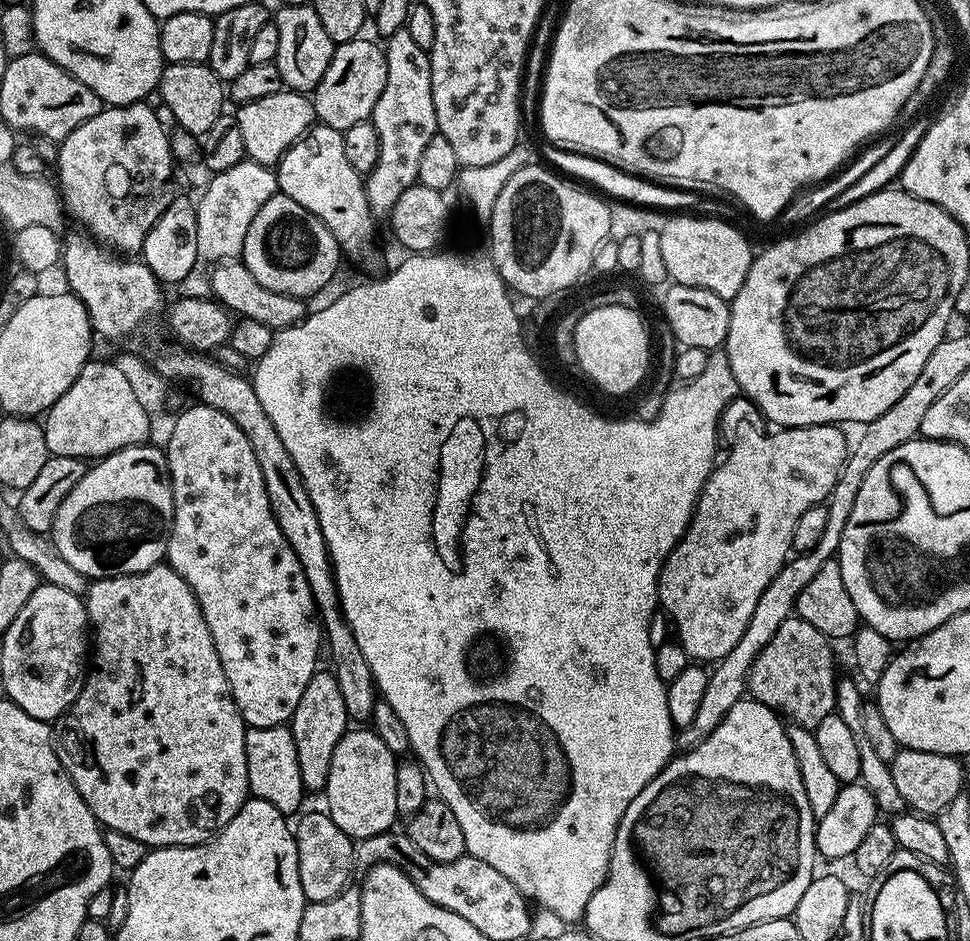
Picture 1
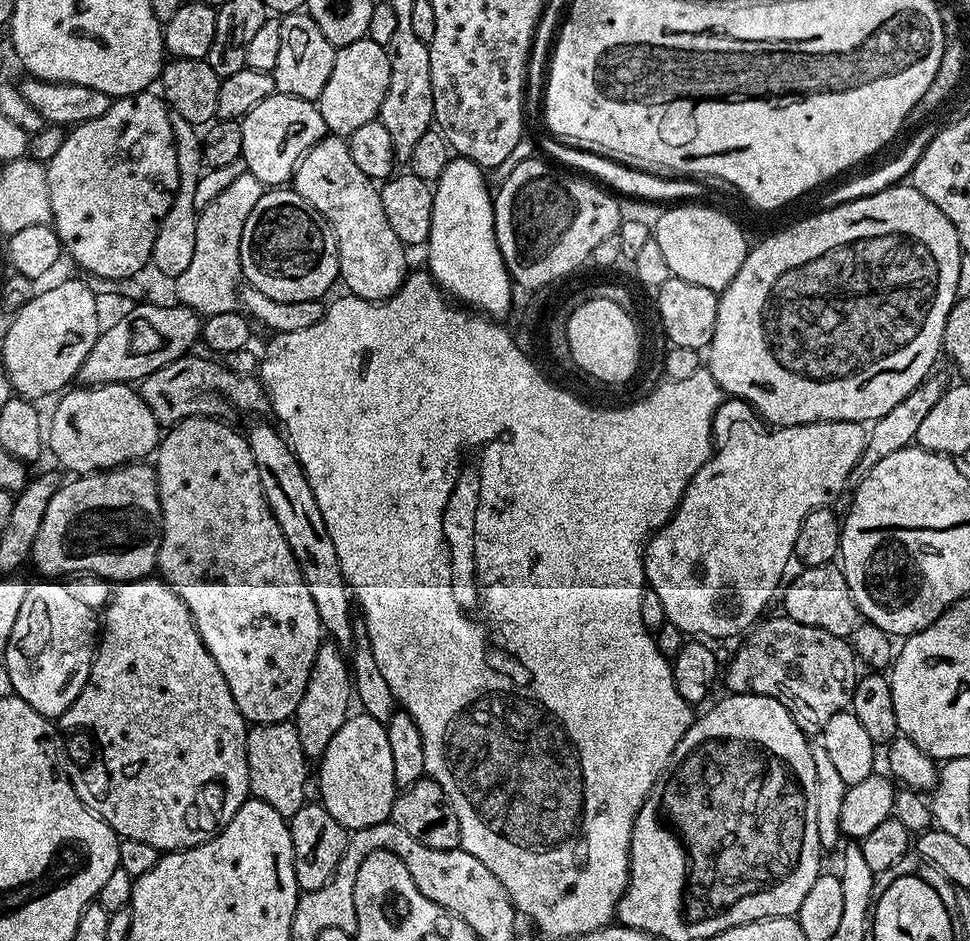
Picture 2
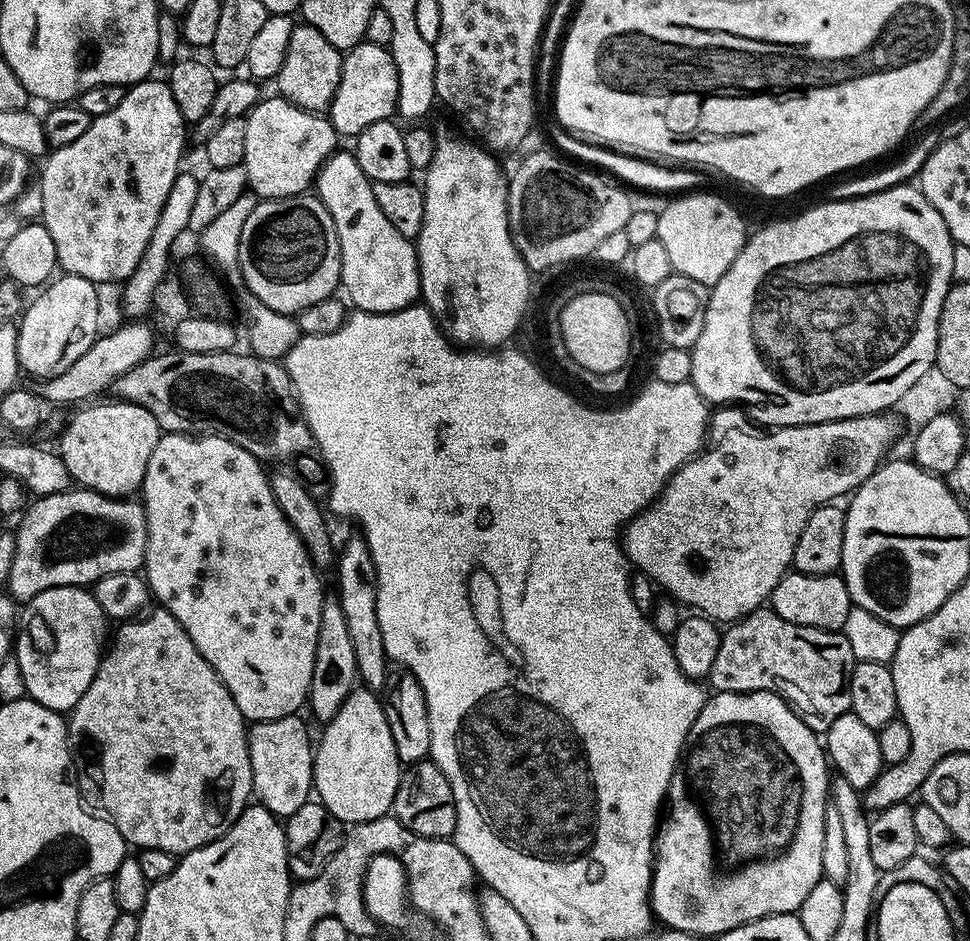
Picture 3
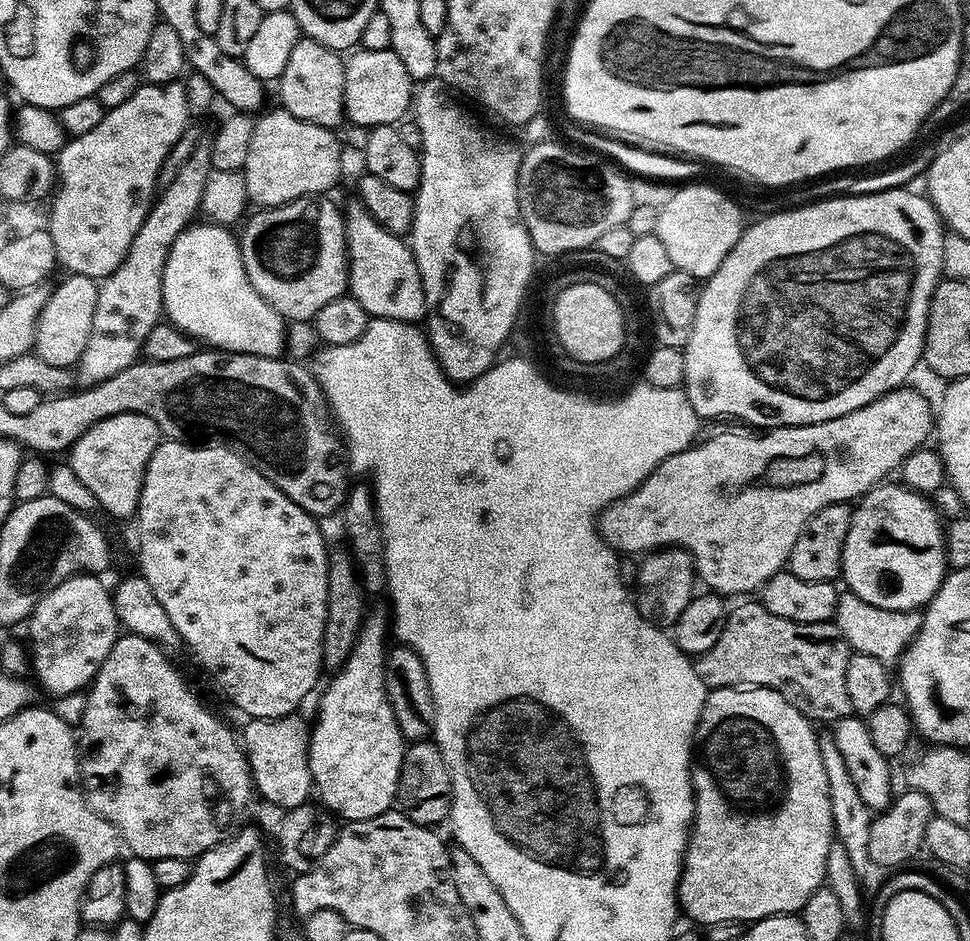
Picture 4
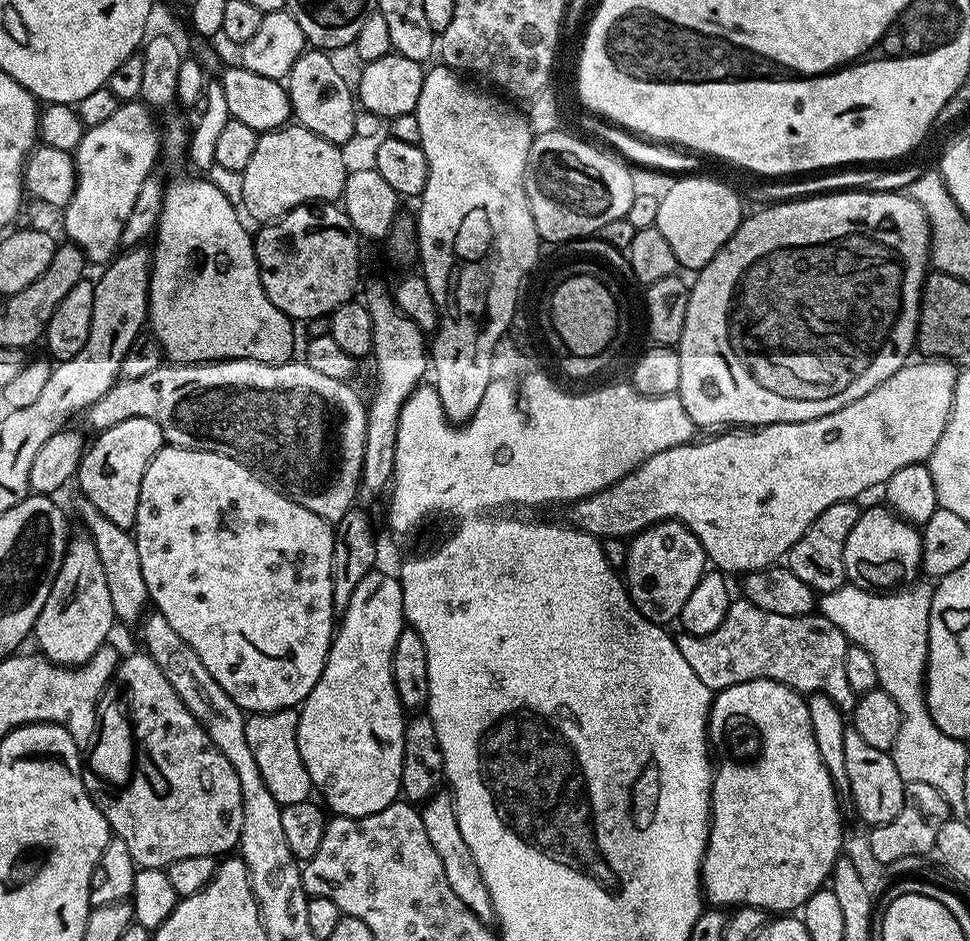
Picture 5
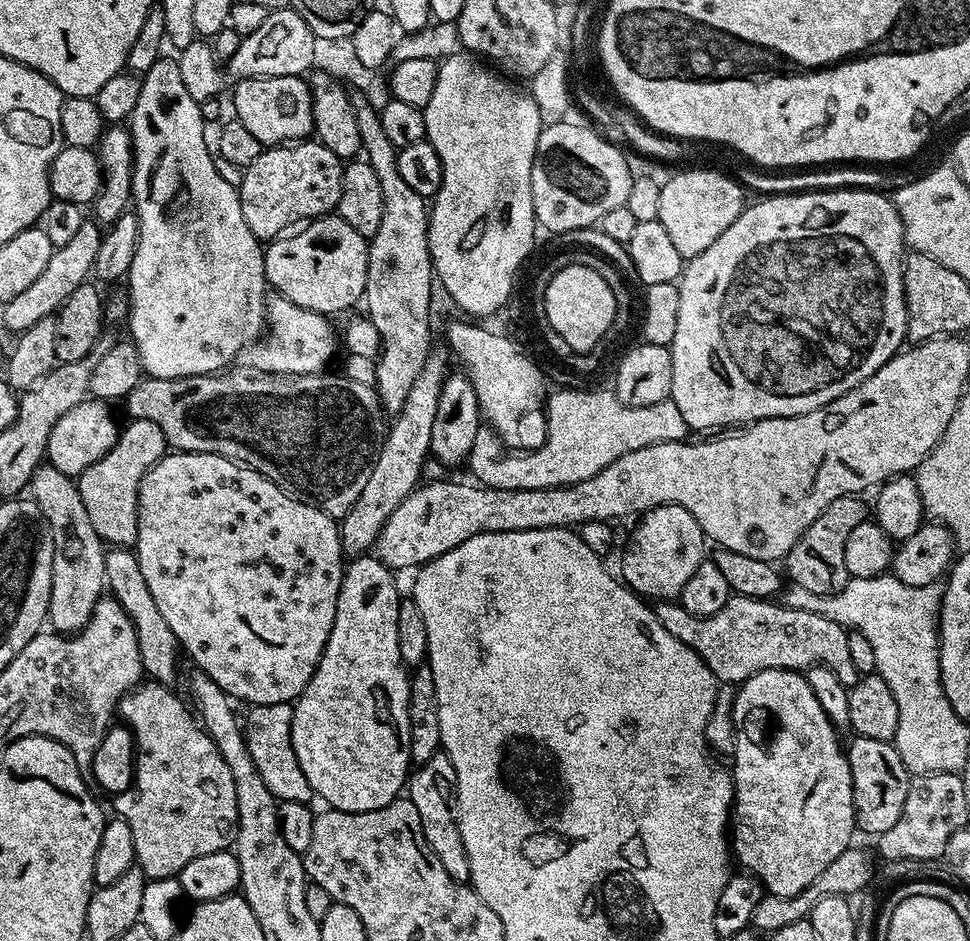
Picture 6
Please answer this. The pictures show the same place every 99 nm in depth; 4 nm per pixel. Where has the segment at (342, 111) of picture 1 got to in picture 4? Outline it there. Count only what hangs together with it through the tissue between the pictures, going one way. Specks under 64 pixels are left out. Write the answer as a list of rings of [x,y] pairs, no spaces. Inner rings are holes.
[[[360,48],[349,56],[352,57],[347,57],[344,65],[345,117],[361,124],[364,130],[371,130],[383,124],[399,125],[409,115],[414,104],[414,81],[406,66],[402,66],[402,58],[398,58],[398,54],[391,48]]]

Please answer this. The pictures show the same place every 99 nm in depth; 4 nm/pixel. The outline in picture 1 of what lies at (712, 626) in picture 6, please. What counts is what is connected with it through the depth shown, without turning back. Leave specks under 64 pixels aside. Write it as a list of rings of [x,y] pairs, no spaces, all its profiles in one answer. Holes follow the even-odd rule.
[[[791,615],[778,626],[774,638],[762,646],[762,654],[750,666],[747,695],[775,710],[793,725],[815,729],[822,718],[836,710],[836,660],[832,657],[833,645],[810,622],[801,616]],[[789,716],[789,717],[788,717]]]

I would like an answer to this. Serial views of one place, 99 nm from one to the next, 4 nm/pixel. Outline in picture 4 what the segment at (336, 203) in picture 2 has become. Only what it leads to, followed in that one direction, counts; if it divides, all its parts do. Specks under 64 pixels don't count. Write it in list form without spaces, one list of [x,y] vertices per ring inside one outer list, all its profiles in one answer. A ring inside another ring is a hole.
[[[353,202],[349,208],[343,209],[344,237],[348,240],[348,286],[350,294],[366,310],[369,317],[378,320],[397,320],[403,324],[416,324],[428,315],[424,283],[420,271],[412,257],[412,249],[401,237],[390,234],[364,209],[364,205]]]

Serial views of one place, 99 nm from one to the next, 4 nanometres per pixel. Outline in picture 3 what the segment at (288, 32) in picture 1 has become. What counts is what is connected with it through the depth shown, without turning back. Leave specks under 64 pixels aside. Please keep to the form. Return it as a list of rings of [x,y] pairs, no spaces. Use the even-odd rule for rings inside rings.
[[[300,22],[290,34],[290,46],[286,46],[286,62],[282,62],[282,70],[276,75],[274,84],[280,87],[277,88],[279,95],[294,106],[307,112],[324,114],[331,109],[343,65],[341,49],[326,42],[324,35],[313,24]]]

